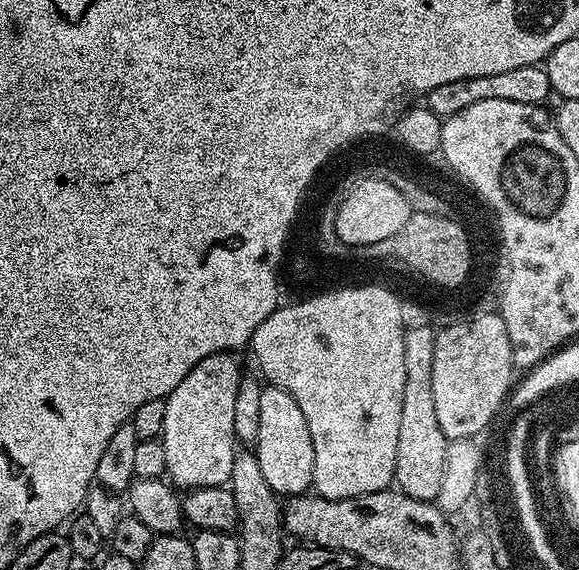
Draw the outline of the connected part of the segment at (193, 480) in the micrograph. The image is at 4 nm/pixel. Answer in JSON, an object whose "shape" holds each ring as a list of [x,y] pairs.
{"shape":[[[219,351],[205,357],[186,375],[165,398],[165,429],[161,442],[165,449],[166,478],[176,488],[194,489],[196,487],[221,487],[230,484],[233,473],[233,461],[237,444],[235,444],[235,410],[241,407],[239,400],[239,363],[234,354]]]}

